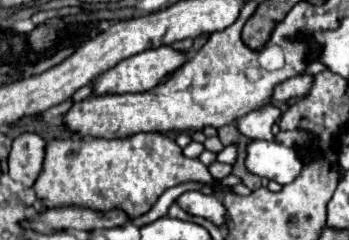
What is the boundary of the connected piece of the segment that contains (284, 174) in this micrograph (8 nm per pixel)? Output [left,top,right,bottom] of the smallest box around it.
[244,141,300,185]

